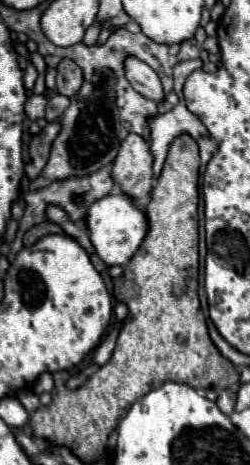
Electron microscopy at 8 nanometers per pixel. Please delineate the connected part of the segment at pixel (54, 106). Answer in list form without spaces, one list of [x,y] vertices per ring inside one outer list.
[[[54,95],[54,97],[50,97],[50,99],[48,99],[48,105],[46,105],[46,121],[50,123],[50,121],[60,119],[60,117],[64,115],[68,103],[70,103],[70,101],[68,101],[68,97],[64,97],[64,95]]]

